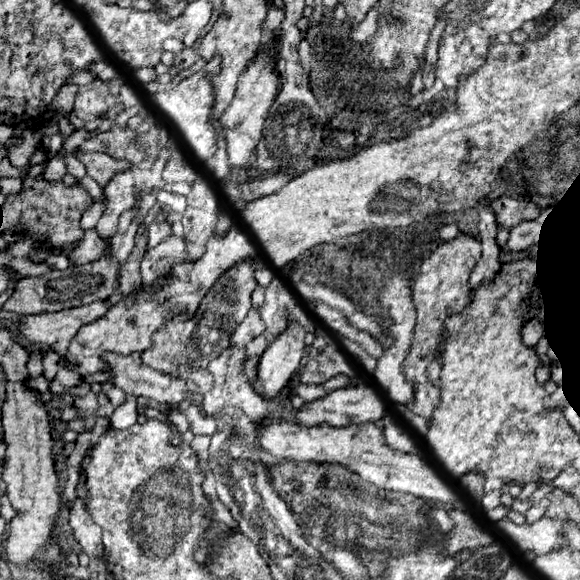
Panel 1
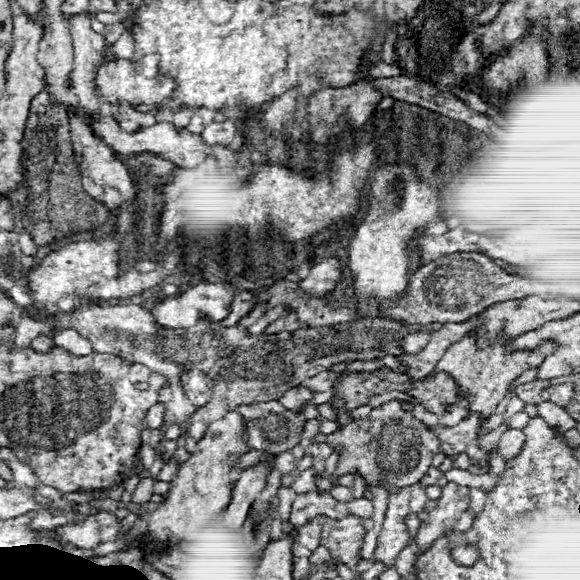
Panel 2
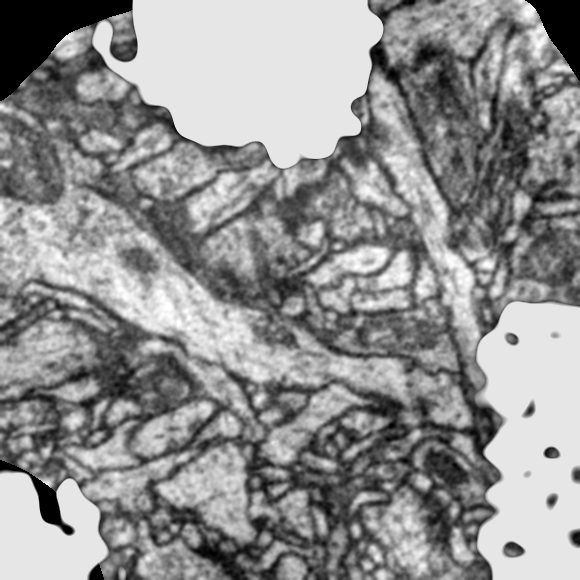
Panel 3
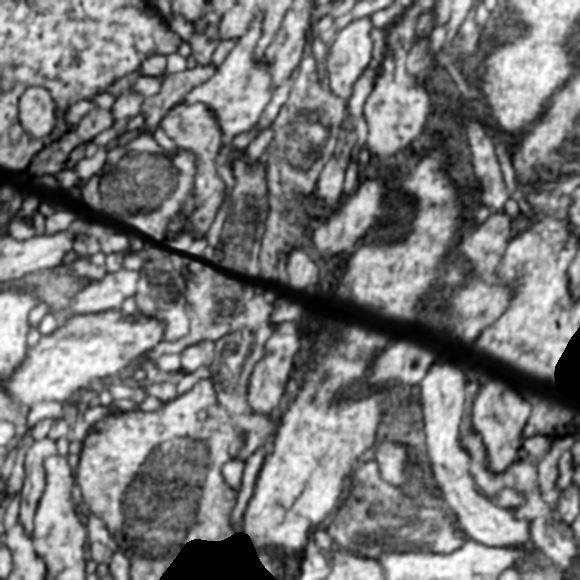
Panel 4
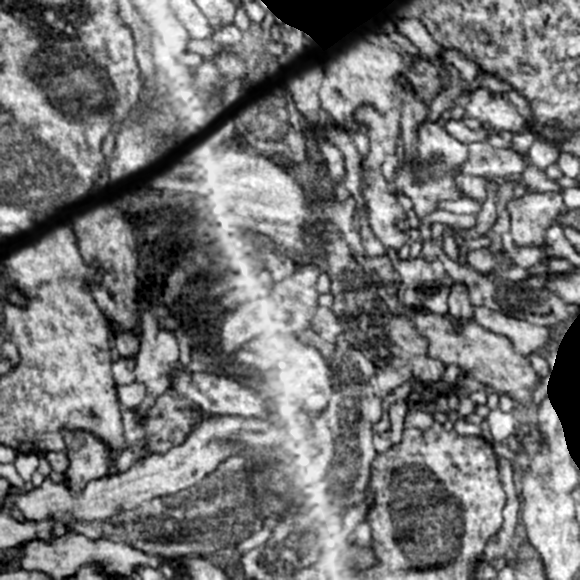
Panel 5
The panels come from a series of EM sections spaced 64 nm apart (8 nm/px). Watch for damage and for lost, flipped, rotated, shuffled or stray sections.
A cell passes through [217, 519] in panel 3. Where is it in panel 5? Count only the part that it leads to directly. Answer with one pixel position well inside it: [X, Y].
[349, 67]

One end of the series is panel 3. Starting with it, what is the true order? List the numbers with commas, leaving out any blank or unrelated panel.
3, 1, 5, 2, 4

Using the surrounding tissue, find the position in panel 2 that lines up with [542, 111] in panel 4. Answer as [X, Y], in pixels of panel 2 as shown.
[495, 48]

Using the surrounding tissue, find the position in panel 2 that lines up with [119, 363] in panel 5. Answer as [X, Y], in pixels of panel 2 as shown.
[211, 122]

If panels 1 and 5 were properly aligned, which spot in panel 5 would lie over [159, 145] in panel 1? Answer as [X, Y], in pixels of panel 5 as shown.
[433, 154]

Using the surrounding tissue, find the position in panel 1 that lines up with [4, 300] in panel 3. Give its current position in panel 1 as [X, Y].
[453, 67]

